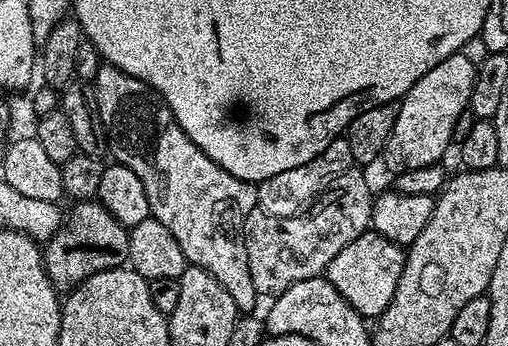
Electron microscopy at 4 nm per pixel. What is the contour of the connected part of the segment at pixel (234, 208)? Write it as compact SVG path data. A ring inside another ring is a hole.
M100 65L99 73L93 80L95 109L99 112L99 124L105 128L105 146L120 165L129 166L137 172L137 180L145 188L145 196L149 200L151 217L161 220L169 232L173 232L177 244L181 244L181 252L185 252L188 263L205 268L229 296L233 296L233 304L241 312L251 312L256 308L255 285L249 272L249 256L243 239L243 229L247 223L249 212L257 208L256 183L246 182L221 168L177 124L169 104L165 104L162 96L153 86L145 84L145 80L137 80L137 76L129 76L115 66Z

